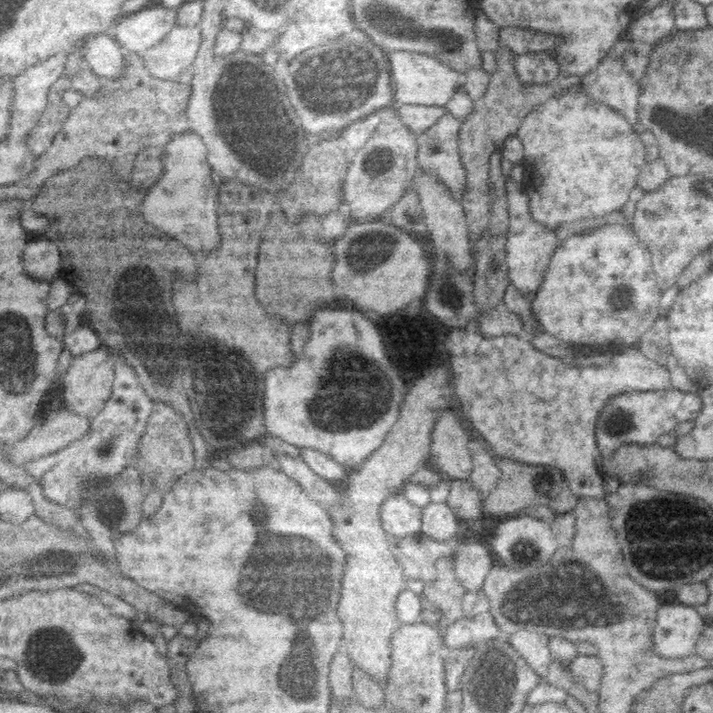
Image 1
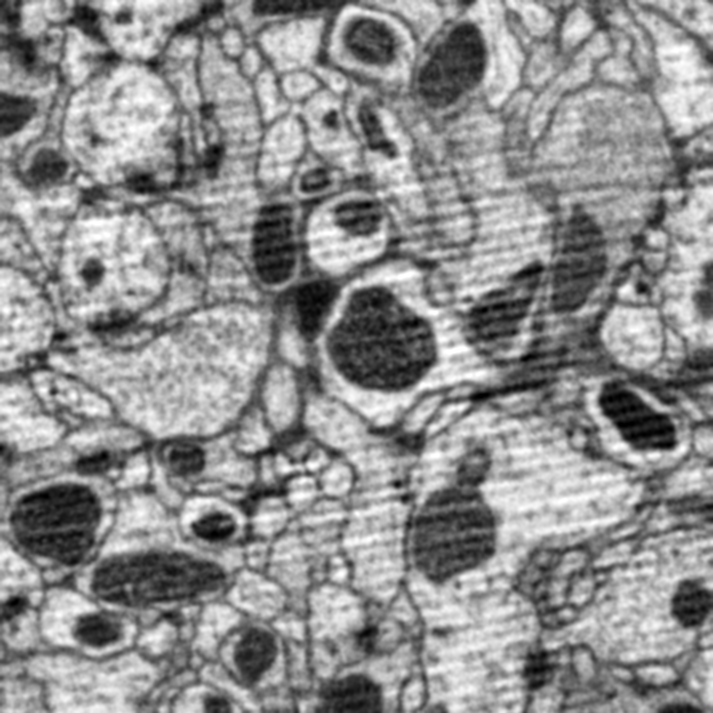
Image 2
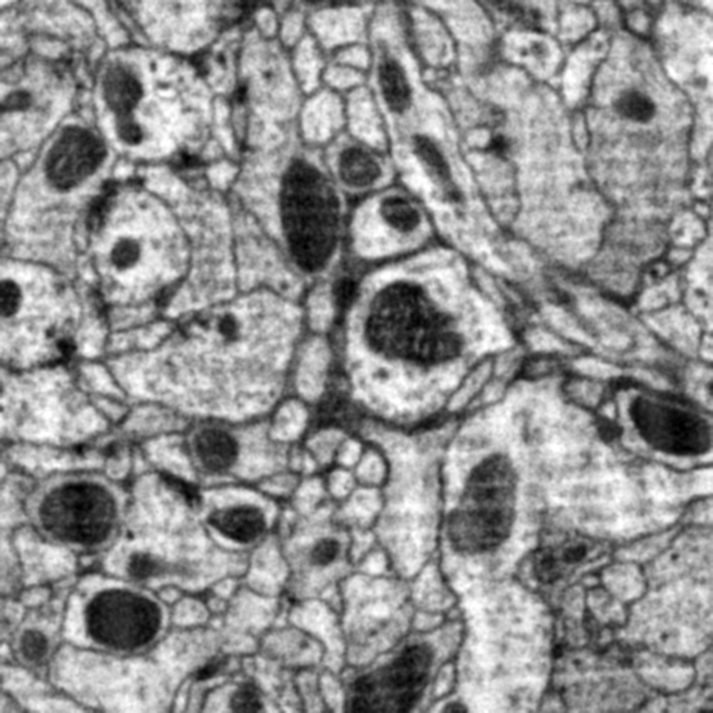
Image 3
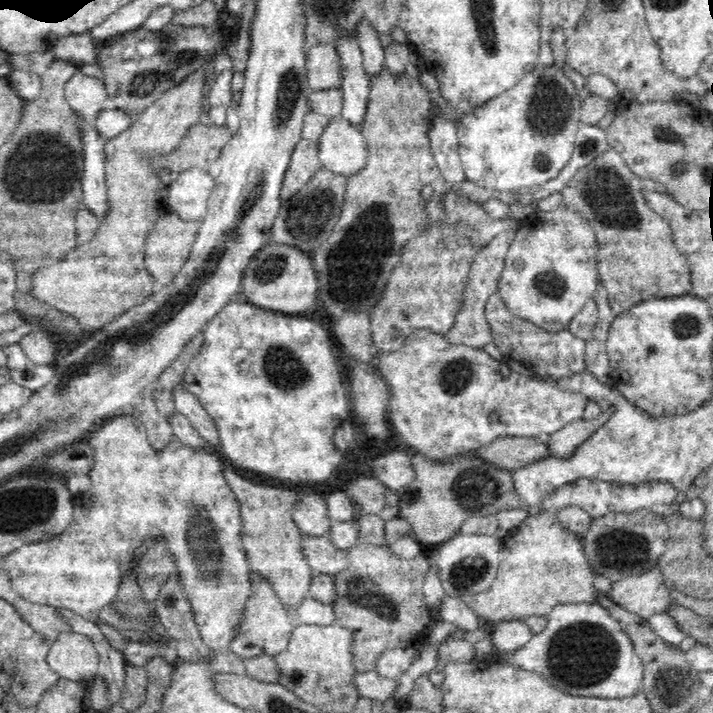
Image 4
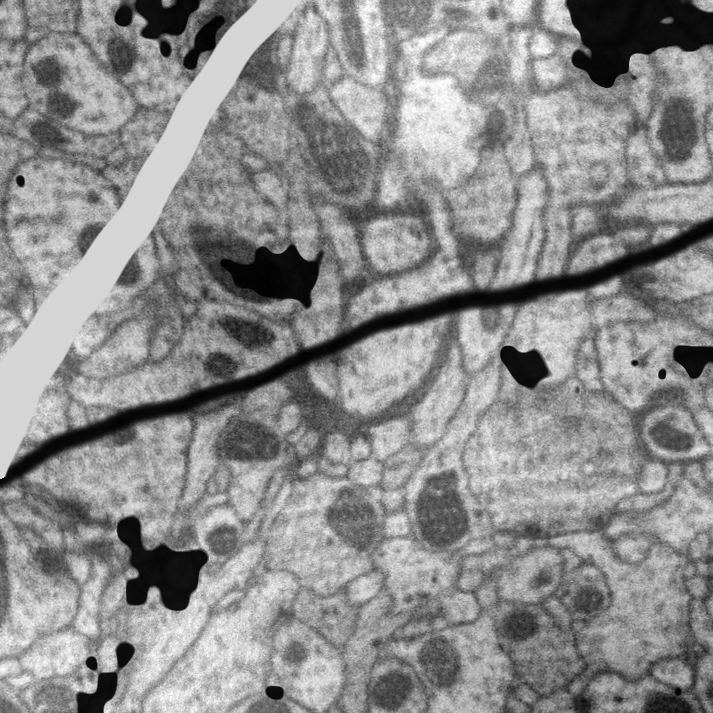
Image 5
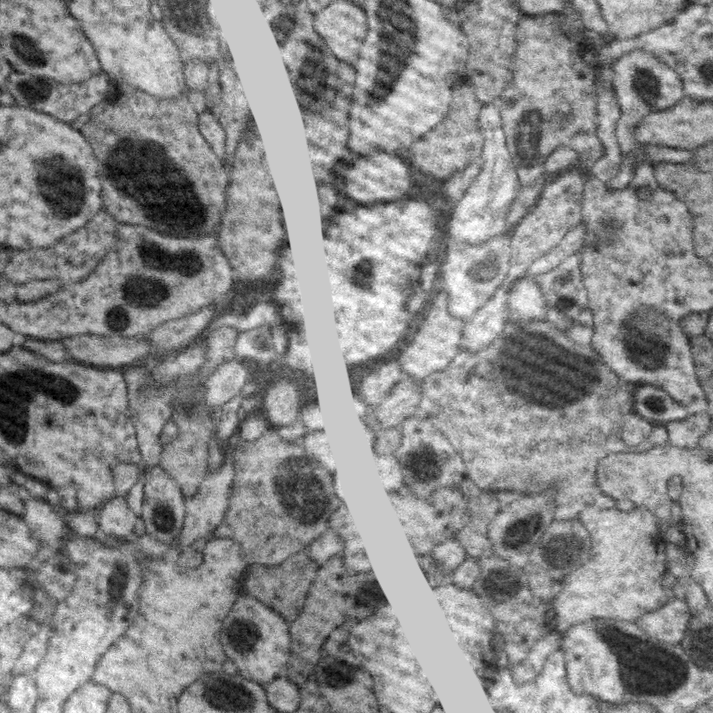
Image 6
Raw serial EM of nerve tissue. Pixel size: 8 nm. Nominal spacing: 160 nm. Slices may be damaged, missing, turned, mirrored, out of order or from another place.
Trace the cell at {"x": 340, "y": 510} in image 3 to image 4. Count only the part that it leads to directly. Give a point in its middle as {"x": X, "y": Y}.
{"x": 322, "y": 557}

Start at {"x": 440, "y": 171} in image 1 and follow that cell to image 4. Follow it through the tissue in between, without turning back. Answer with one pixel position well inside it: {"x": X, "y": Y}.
{"x": 354, "y": 86}

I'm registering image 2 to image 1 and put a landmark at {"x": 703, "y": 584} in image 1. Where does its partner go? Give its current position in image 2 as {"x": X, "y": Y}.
{"x": 34, "y": 571}

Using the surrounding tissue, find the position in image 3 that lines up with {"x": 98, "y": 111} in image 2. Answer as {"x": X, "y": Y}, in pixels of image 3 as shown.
{"x": 132, "y": 103}

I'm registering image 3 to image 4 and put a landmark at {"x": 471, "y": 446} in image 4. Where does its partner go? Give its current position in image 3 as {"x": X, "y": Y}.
{"x": 216, "y": 401}

